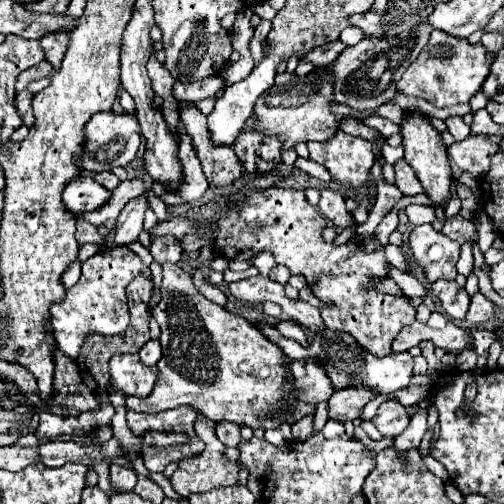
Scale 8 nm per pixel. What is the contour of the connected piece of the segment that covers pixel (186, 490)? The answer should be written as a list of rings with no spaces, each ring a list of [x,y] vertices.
[[[204,448],[198,458],[182,460],[172,474],[172,488],[188,498],[190,494],[208,492],[220,486],[232,486],[238,482],[238,464],[226,460],[224,448]]]

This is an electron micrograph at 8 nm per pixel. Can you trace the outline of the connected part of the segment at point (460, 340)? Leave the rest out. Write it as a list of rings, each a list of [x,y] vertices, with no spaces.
[[[434,312],[428,322],[414,322],[406,326],[392,342],[394,352],[404,352],[410,346],[420,344],[422,340],[432,340],[434,346],[444,348],[446,352],[458,356],[464,350],[474,348],[474,338],[470,334],[470,328],[460,328],[456,322],[444,318],[442,314]]]

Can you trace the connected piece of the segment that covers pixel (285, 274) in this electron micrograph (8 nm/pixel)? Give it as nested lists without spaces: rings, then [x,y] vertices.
[[[282,264],[274,266],[274,268],[272,268],[272,272],[270,272],[270,278],[272,278],[272,280],[276,280],[276,282],[280,282],[280,284],[284,284],[284,286],[288,284],[290,276],[292,276],[292,274],[290,274],[290,270],[288,270],[286,266],[282,266]]]

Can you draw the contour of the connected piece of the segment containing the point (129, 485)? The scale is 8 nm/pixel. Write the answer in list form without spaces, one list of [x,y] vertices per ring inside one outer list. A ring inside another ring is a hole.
[[[116,464],[110,466],[112,486],[118,488],[118,490],[122,490],[122,492],[132,490],[134,484],[136,484],[136,478],[138,478],[138,474],[136,474],[136,470],[134,470],[132,464],[130,466],[116,466]]]

